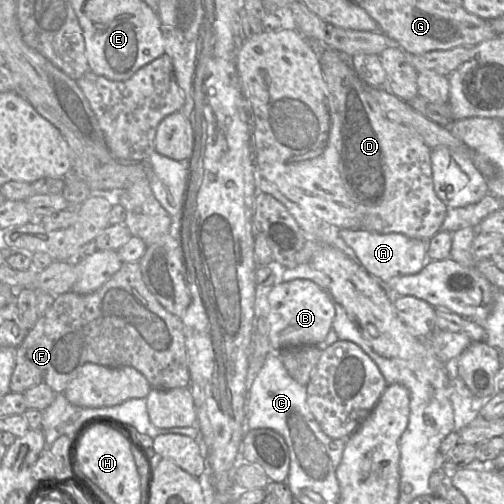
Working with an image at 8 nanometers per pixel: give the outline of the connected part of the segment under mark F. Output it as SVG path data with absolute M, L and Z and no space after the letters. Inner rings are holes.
M123 262L121 268L113 274L96 291L81 295L74 291L69 291L58 295L52 306L41 316L39 316L34 327L28 332L27 336L16 349L15 367L10 380L10 392L24 393L29 388L39 384L46 384L55 393L64 393L68 383L77 374L79 369L87 362L99 364L107 367L131 366L145 376L152 388L174 389L180 387L189 387L190 373L187 366L187 351L185 345L184 326L181 318L168 312L156 299L153 293L146 286L141 268L138 262Z

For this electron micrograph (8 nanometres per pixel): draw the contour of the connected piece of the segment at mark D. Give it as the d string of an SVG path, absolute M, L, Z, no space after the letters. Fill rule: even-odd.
M322 47L319 49L319 62L340 116L339 171L347 192L362 209L362 229L374 233L401 233L428 242L441 230L448 210L435 193L432 149L412 128L386 116L379 103L367 92L367 84L357 76L347 56L332 48Z

